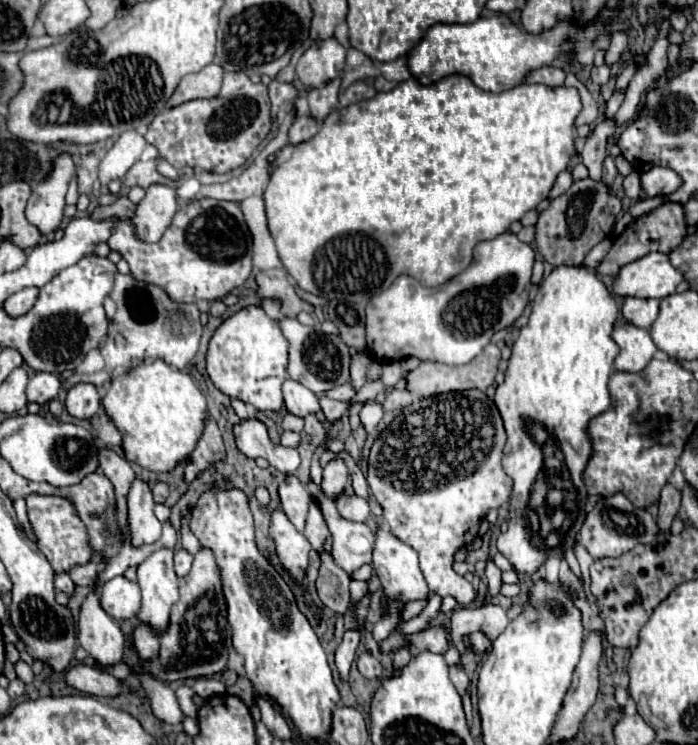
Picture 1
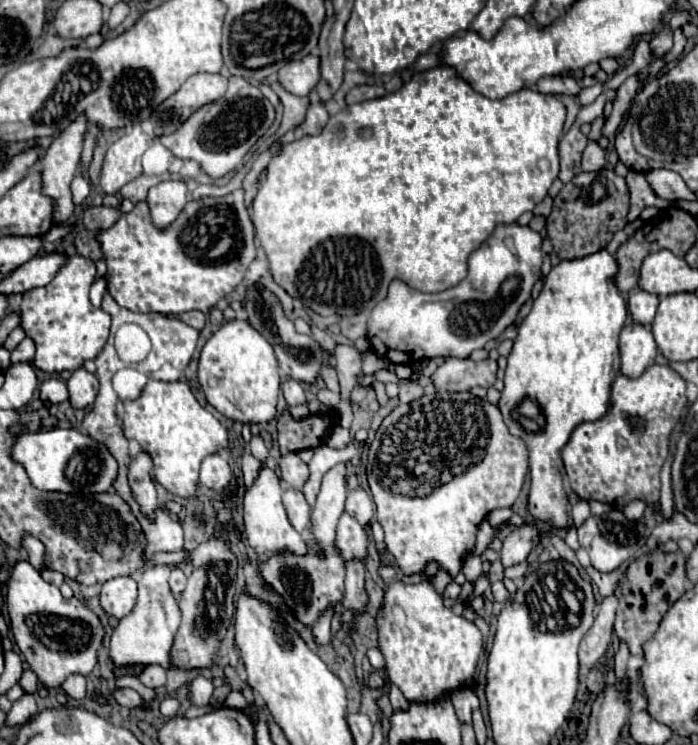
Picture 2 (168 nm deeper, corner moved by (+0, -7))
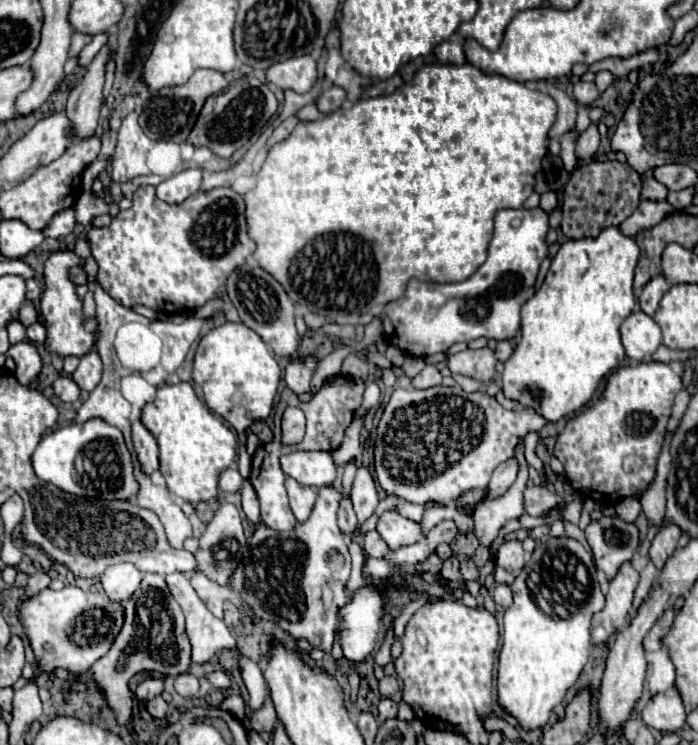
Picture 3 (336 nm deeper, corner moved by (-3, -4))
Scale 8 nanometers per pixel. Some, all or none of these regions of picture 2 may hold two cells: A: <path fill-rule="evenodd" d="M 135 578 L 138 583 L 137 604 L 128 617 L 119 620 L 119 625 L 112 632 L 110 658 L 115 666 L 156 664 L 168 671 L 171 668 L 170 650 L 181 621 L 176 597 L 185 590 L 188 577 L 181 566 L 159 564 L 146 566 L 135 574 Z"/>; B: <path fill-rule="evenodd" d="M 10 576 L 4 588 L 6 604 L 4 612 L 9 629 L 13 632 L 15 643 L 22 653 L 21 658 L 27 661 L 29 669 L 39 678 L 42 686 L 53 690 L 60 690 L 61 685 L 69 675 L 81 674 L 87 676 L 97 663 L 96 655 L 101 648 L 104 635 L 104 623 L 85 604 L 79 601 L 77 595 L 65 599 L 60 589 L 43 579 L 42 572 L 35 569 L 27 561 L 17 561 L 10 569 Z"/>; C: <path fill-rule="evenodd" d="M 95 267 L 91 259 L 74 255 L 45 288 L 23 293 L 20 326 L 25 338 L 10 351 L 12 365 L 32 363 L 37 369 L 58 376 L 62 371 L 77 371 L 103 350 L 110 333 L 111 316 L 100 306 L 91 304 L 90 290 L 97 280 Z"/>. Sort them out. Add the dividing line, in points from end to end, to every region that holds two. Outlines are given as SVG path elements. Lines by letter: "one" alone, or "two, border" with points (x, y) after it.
A: two, border (172, 566), (167, 582), (175, 598)
B: one
C: two, border (25, 336), (33, 342), (35, 348), (32, 362)

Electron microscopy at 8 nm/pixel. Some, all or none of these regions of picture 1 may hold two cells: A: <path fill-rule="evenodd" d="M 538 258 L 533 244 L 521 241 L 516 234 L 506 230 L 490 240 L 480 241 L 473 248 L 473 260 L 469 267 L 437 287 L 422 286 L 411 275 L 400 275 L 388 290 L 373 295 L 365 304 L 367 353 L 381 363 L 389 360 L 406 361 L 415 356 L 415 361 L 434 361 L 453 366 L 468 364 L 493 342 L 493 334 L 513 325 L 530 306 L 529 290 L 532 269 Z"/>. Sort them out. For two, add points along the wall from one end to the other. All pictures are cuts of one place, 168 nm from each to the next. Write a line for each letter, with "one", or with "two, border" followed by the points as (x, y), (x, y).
A: one

